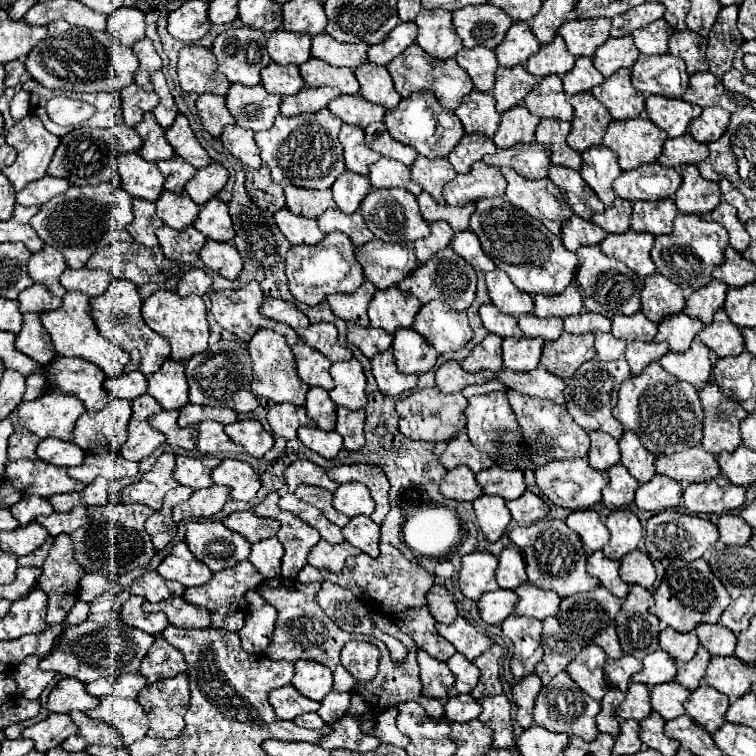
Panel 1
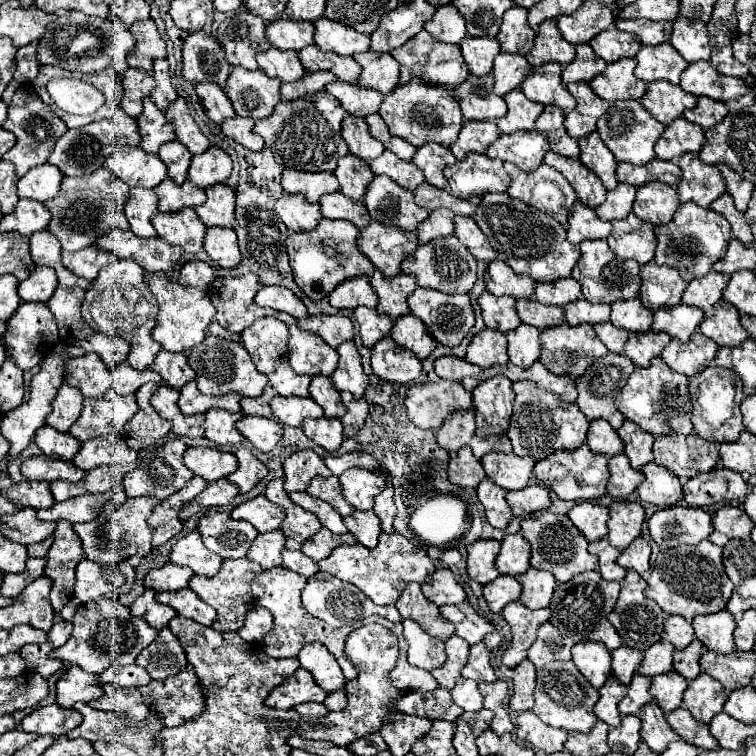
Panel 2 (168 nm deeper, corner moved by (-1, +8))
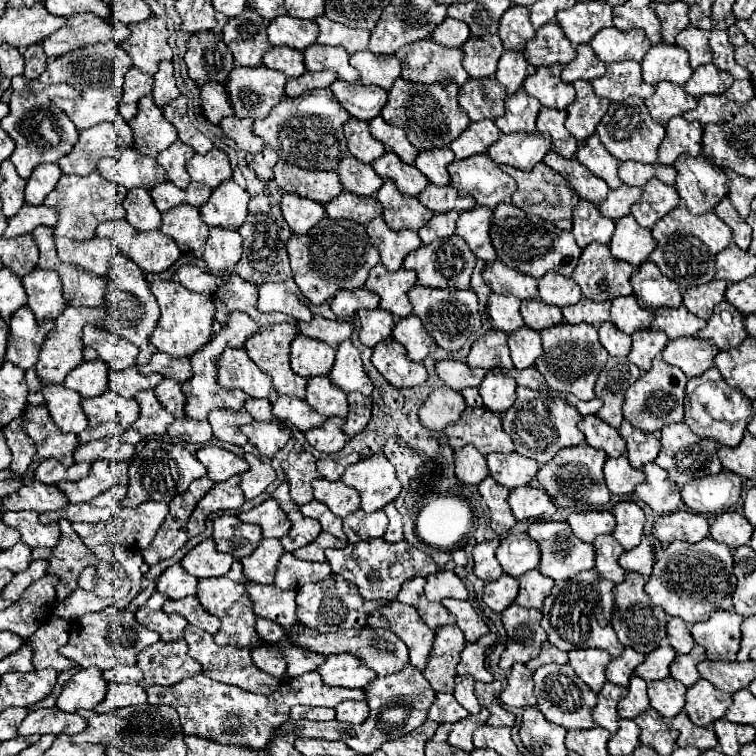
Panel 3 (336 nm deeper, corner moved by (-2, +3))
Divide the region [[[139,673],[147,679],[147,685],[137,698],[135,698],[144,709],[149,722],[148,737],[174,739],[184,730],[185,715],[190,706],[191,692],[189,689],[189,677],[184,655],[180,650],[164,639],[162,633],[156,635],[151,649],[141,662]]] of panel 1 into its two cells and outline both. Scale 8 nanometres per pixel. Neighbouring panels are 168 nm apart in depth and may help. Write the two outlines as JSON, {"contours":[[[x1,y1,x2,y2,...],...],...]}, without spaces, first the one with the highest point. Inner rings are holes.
{"contours":[[[162,633,156,635,151,649,141,662,139,673,147,679,147,684,154,684,165,678,174,678,181,673,187,673,184,655,180,650,164,639]],[[187,673,147,684,137,698,149,722,148,737,174,739,184,730,191,692]]]}

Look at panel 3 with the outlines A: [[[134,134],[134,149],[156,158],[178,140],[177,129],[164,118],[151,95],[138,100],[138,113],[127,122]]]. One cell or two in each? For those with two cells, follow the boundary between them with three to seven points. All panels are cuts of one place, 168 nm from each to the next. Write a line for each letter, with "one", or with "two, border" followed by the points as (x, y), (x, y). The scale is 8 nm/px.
A: one

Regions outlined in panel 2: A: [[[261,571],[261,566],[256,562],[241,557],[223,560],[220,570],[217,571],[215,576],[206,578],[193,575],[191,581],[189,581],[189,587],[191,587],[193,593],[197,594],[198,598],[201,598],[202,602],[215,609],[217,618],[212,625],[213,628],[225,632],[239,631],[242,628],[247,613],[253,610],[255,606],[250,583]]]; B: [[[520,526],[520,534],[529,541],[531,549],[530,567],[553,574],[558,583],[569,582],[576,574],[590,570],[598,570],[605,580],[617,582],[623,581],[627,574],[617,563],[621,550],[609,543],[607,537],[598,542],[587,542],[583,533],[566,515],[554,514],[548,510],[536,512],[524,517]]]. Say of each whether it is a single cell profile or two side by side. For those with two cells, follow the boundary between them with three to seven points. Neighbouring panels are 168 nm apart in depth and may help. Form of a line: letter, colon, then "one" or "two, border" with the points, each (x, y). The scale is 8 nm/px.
A: one
B: two, border (590, 543), (587, 549), (596, 557), (598, 569)

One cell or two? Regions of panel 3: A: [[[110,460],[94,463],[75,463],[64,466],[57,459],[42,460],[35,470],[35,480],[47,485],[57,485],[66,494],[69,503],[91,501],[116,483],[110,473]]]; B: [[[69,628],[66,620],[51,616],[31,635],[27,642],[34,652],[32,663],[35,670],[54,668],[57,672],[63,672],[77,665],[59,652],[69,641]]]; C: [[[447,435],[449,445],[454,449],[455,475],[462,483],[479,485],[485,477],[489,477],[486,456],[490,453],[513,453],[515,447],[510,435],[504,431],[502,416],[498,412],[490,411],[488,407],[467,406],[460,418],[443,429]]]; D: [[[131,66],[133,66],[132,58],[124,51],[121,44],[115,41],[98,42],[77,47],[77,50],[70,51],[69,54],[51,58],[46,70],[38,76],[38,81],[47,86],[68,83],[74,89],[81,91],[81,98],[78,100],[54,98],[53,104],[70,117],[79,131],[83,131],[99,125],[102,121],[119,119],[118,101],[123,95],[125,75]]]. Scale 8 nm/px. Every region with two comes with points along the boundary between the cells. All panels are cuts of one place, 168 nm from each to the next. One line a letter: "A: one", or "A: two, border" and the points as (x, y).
A: two, border (91, 464), (83, 477), (77, 480), (60, 480), (57, 484)
B: one
C: two, border (455, 452), (466, 444), (473, 444), (485, 456)
D: one

